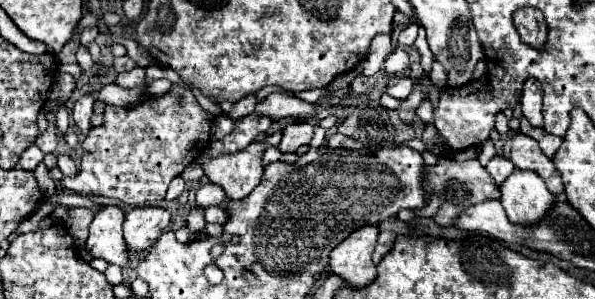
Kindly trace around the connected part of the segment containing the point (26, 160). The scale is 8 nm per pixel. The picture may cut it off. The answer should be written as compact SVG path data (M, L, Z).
M30 145L30 147L22 153L18 167L26 169L26 171L34 171L34 169L42 163L42 159L44 159L44 153L42 153L36 145Z

